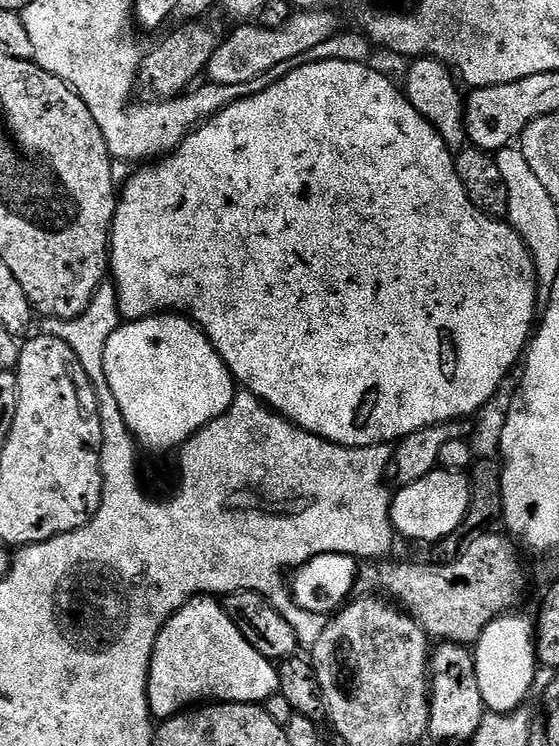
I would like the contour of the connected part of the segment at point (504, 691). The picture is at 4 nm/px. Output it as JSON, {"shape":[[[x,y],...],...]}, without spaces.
{"shape":[[[520,614],[490,622],[474,645],[478,690],[482,690],[484,707],[489,712],[508,713],[520,708],[536,680],[536,625],[533,617],[516,615]]]}

